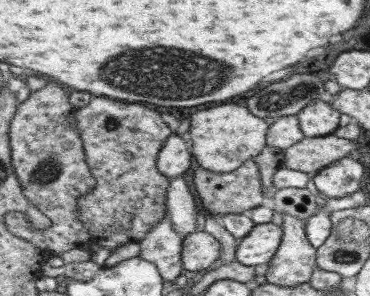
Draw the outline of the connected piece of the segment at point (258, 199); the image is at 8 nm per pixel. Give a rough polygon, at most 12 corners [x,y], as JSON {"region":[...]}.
{"region":[[250,159],[226,173],[198,166],[200,208],[212,216],[248,213],[265,204]]}

